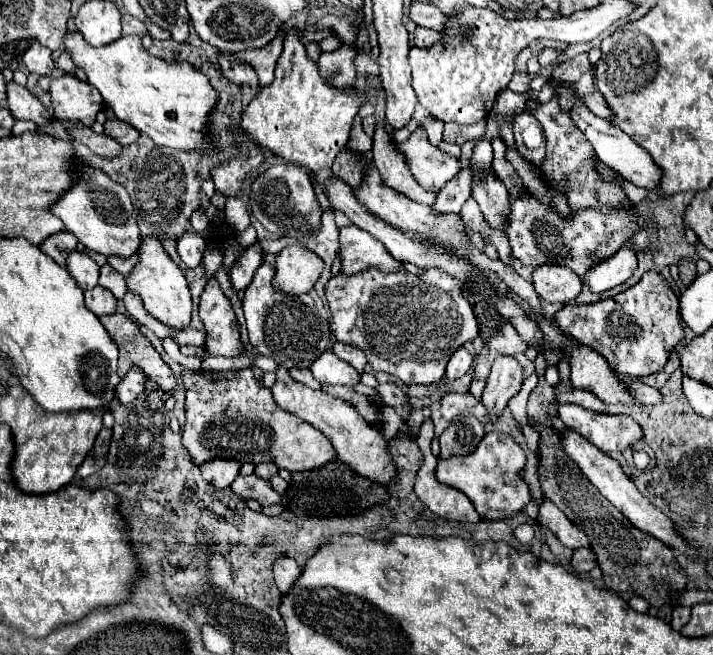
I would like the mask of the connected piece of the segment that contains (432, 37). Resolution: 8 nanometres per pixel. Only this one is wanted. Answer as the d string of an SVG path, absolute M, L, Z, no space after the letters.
M417 26L417 28L415 28L415 34L413 34L415 46L419 46L419 48L429 48L429 46L433 46L437 40L439 40L439 32L429 30L429 28L423 28L423 26Z

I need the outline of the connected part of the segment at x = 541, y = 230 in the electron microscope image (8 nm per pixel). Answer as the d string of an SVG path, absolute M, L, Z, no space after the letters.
M523 194L519 198L511 198L511 220L507 226L508 238L512 247L512 255L525 266L541 266L541 264L565 264L575 274L583 276L587 268L595 266L607 256L613 256L633 232L639 230L635 224L635 210L611 210L609 214L601 214L599 210L581 210L573 212L571 220L561 218L549 204L535 200L531 194Z

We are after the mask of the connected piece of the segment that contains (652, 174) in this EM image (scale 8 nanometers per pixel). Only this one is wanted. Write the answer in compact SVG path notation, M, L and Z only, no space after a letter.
M557 86L557 96L559 96L559 104L571 112L571 118L575 120L577 128L587 136L589 142L593 142L595 152L597 152L597 158L599 158L601 162L605 162L609 168L617 170L625 180L629 180L631 184L635 184L635 186L639 186L639 188L653 190L653 188L659 186L659 182L661 182L661 170L659 170L659 166L655 166L655 162L653 162L653 158L647 154L647 150L643 150L643 148L641 148L635 140L631 140L623 130L617 130L615 124L611 124L611 122L607 122L607 120L603 120L603 118L591 114L591 110L587 110L587 106L585 106L579 98L575 98L573 90L569 90L569 88L559 88L559 86Z

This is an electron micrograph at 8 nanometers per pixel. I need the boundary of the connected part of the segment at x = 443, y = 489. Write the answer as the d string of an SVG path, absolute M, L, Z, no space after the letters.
M427 418L417 436L417 444L423 452L423 466L419 468L417 480L415 480L417 498L431 512L435 512L447 520L457 520L457 522L467 522L467 524L481 522L479 512L475 510L473 502L463 492L459 492L451 486L445 486L435 478L437 458L431 452L431 440L433 440L433 422Z

